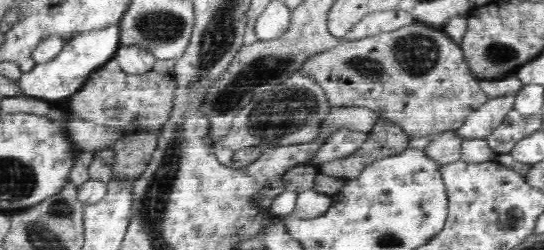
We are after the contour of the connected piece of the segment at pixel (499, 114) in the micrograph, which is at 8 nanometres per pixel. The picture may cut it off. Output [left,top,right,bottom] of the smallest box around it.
[454,95,515,139]

